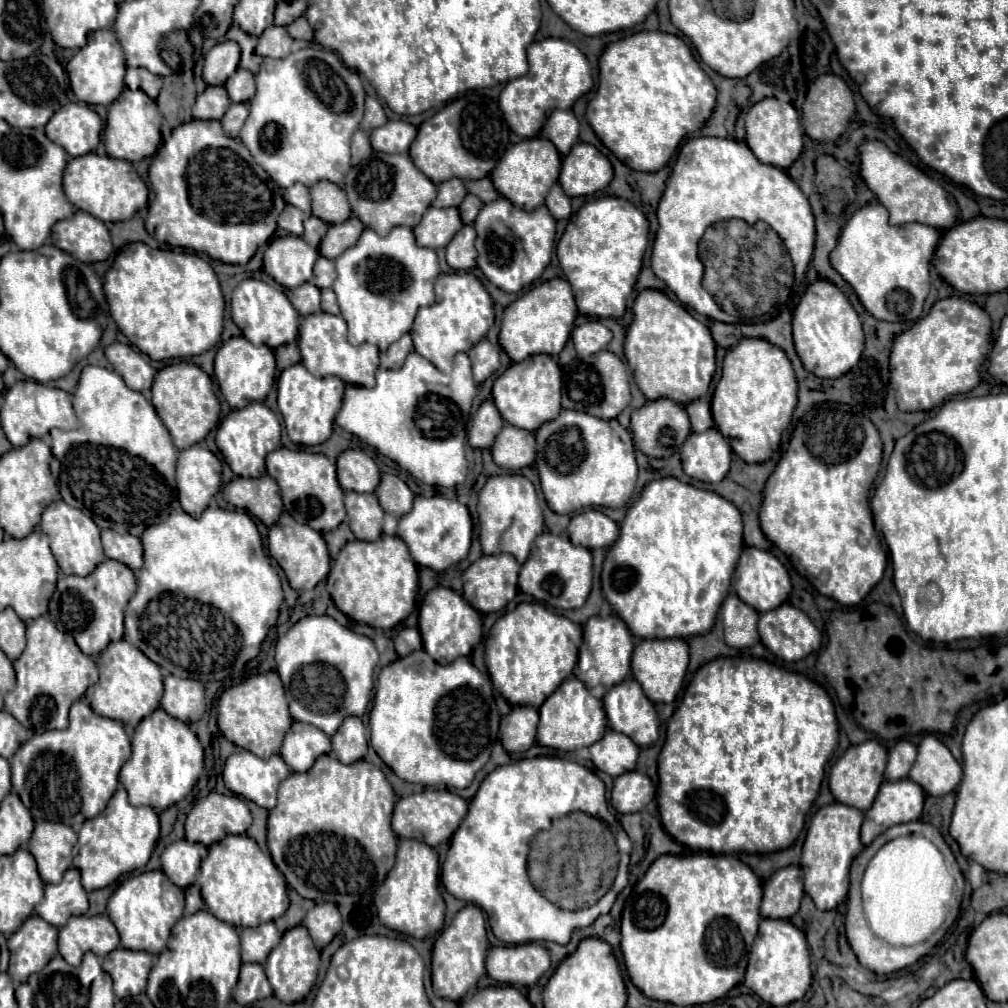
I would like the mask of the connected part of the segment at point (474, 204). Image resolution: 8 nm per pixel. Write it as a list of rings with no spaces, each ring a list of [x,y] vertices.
[[[466,195],[464,197],[464,201],[460,203],[460,217],[462,217],[462,221],[466,223],[466,225],[470,225],[474,219],[476,219],[476,213],[480,211],[480,207],[482,207],[482,201],[478,199],[478,197],[474,197],[474,195]]]

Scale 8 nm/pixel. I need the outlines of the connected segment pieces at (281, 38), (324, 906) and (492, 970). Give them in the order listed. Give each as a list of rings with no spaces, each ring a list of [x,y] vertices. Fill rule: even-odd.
[[[268,27],[256,45],[256,53],[262,57],[272,57],[272,59],[282,59],[290,53],[292,47],[292,37],[288,37],[288,31],[284,27]]]
[[[320,903],[316,907],[312,907],[304,919],[306,929],[310,931],[310,937],[314,941],[314,945],[318,949],[326,947],[334,935],[340,931],[342,927],[342,917],[336,905],[332,903]]]
[[[536,943],[492,947],[486,957],[486,971],[498,983],[530,987],[548,967],[550,955],[542,945]]]

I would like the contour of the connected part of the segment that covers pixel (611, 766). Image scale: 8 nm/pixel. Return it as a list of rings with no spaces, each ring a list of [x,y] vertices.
[[[608,729],[604,737],[590,747],[590,757],[597,770],[608,773],[610,777],[618,777],[636,767],[638,747],[630,737]]]

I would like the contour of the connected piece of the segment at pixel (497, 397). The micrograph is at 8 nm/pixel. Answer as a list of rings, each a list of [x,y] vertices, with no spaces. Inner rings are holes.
[[[540,355],[540,357],[528,357],[528,361],[510,365],[494,381],[492,397],[506,423],[534,433],[542,423],[554,421],[558,417],[562,409],[560,389],[562,389],[562,377],[560,377],[558,363],[548,355]]]

